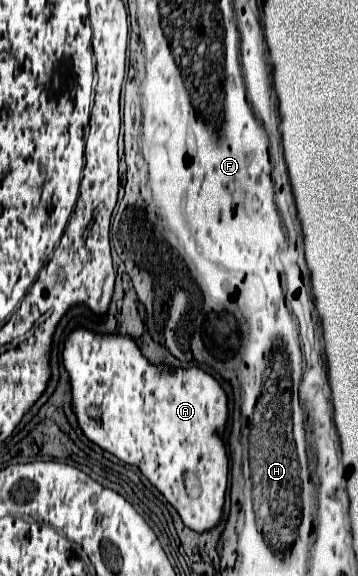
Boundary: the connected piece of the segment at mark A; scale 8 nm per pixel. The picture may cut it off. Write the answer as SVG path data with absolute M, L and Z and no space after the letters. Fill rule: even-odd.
M76 329L68 335L62 357L72 379L72 407L84 435L124 463L136 465L176 507L184 525L194 531L206 531L218 525L228 485L228 457L222 443L228 419L228 397L220 383L198 367L158 371L126 335L96 335L86 329Z

